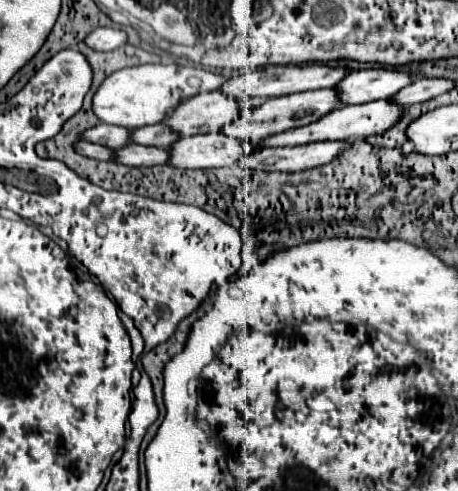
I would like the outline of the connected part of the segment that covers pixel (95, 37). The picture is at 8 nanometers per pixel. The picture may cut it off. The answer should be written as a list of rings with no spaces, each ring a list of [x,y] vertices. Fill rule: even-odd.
[[[98,27],[86,37],[86,45],[90,45],[96,51],[114,51],[116,47],[126,43],[128,43],[126,31],[114,27]]]

